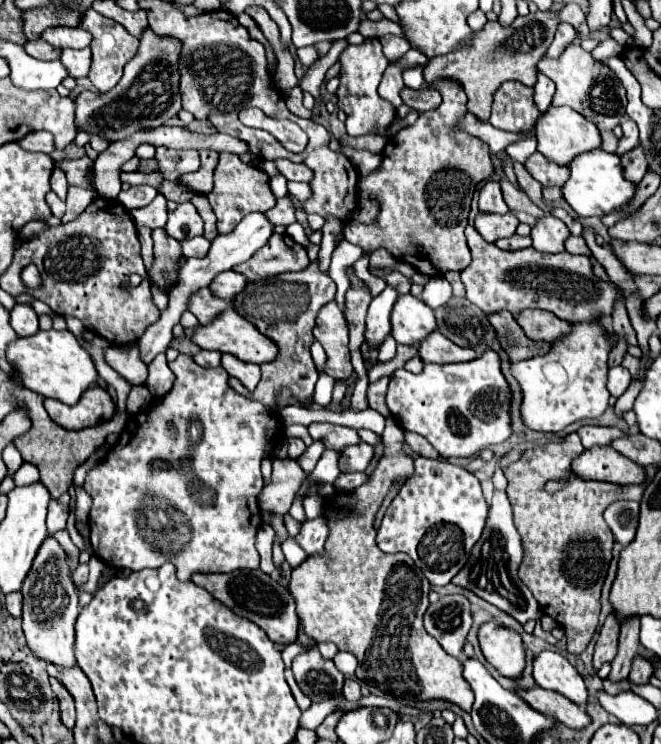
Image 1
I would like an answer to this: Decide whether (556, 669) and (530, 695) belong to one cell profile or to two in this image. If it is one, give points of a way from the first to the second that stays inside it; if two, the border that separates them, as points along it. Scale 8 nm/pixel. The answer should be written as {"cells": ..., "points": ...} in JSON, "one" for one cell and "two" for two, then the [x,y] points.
{"cells":"two","points":[[535,685],[559,692],[568,700],[580,706],[580,708],[585,709]]}

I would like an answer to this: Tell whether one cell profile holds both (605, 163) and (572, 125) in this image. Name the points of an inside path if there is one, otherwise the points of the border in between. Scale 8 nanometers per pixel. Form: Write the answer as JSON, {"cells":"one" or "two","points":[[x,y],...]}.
{"cells":"two","points":[[567,166],[576,156],[578,156],[578,154],[583,154],[584,152],[591,152],[596,148],[600,148]]}

